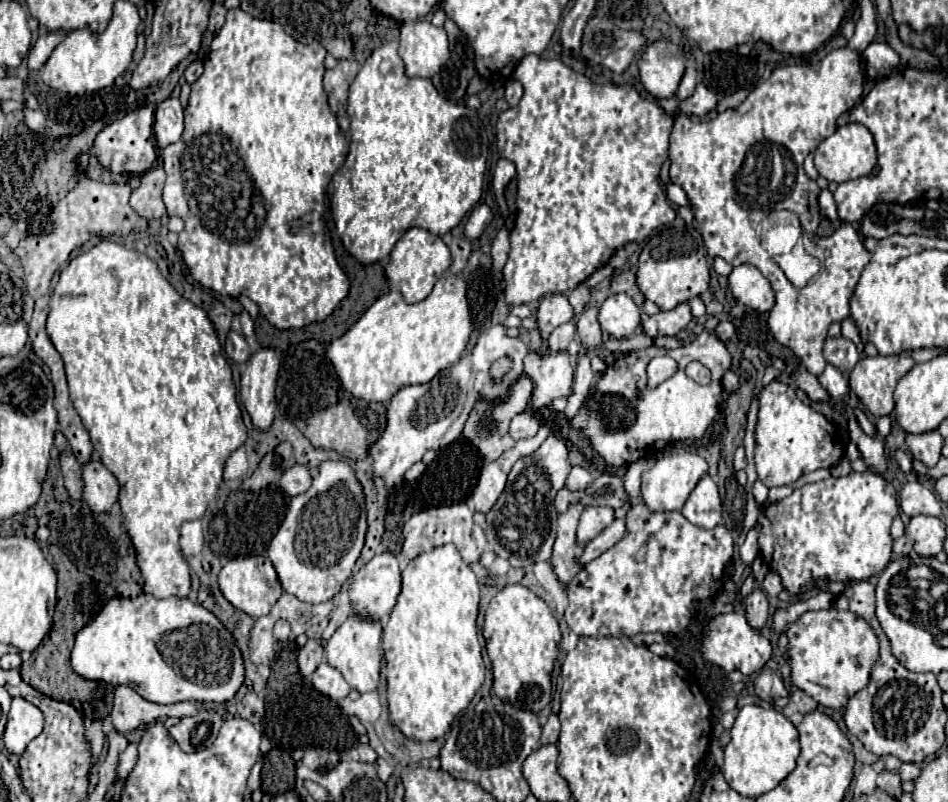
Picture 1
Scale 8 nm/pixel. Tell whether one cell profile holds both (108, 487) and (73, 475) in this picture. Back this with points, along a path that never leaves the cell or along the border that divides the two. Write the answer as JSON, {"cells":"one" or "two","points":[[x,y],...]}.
{"cells":"two","points":[[82,466],[84,481],[84,501]]}

